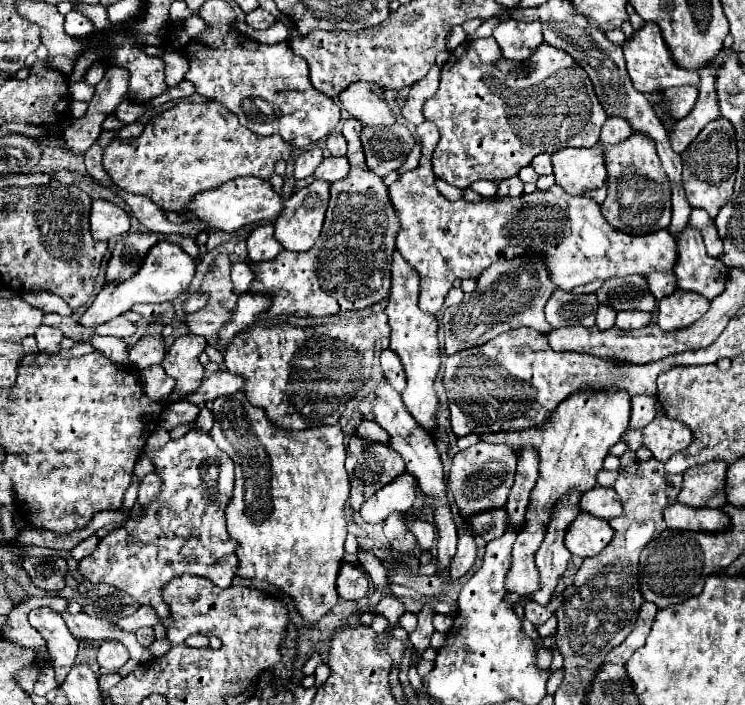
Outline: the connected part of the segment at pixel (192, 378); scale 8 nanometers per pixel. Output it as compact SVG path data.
M187 333L177 337L169 347L163 359L163 369L167 371L167 375L177 379L177 399L201 385L203 365L199 363L199 355L203 353L205 345L207 341L203 337Z

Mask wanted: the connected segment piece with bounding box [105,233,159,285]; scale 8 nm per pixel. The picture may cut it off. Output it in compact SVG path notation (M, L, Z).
M131 233L123 237L115 249L107 267L105 285L107 283L125 283L139 271L147 251L159 241L157 233Z

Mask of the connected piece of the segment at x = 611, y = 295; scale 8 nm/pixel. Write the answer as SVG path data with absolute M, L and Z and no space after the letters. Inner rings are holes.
M629 275L625 279L607 279L603 287L597 291L597 299L601 305L609 305L615 311L653 311L657 301L653 299L645 283L647 281L641 275Z

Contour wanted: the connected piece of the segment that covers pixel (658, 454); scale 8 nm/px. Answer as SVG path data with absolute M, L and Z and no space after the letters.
M659 411L645 429L625 431L623 441L627 441L631 451L647 447L655 459L665 463L671 455L689 447L691 433L689 427L685 427L681 421L673 421L663 411Z

